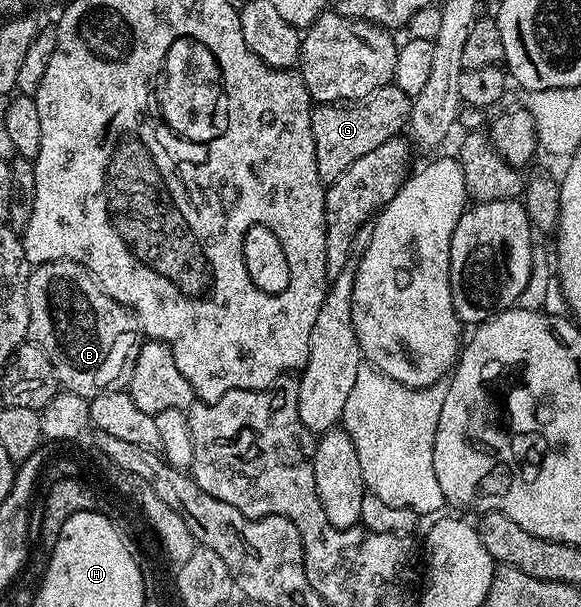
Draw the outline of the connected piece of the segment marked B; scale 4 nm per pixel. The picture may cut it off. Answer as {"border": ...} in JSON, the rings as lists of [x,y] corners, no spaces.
{"border":[[[55,260],[49,264],[37,264],[28,273],[28,336],[49,359],[57,385],[63,391],[91,398],[111,389],[120,371],[122,376],[138,344],[138,324],[133,313],[105,294],[100,283],[81,264]]]}

